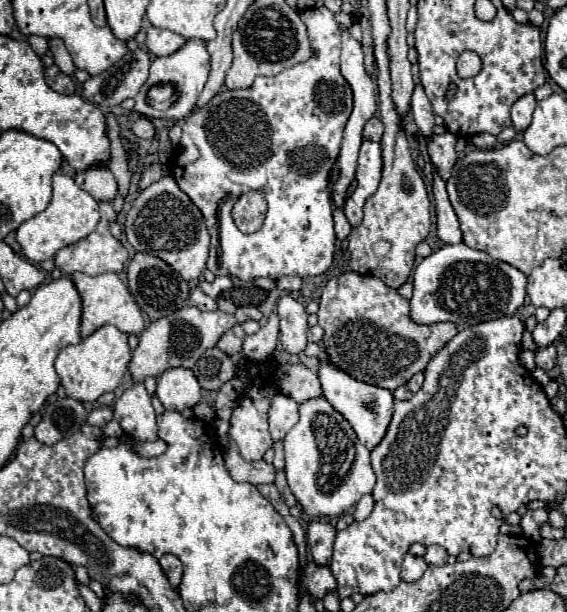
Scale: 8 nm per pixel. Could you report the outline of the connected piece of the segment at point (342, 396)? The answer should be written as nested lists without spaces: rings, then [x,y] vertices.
[[[321,351],[321,355],[319,355],[319,373],[317,375],[319,375],[319,381],[321,381],[323,397],[329,401],[329,405],[335,411],[339,411],[351,423],[359,441],[367,449],[373,449],[375,445],[379,445],[379,441],[383,439],[383,433],[387,431],[391,415],[393,415],[393,395],[391,395],[391,391],[377,387],[377,385],[371,385],[371,383],[357,381],[347,371],[333,365],[325,351]]]

